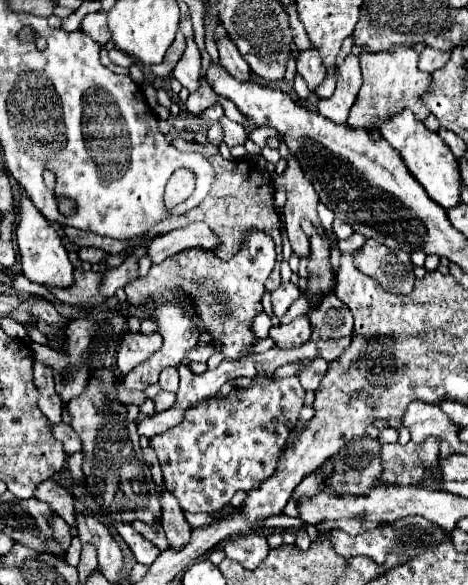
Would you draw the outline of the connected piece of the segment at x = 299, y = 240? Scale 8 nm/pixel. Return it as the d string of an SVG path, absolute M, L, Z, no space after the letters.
M281 140L281 156L287 158L287 170L281 176L281 182L285 184L287 190L287 202L285 202L285 230L291 242L293 252L299 258L309 258L311 256L311 244L307 234L301 230L301 220L307 218L313 222L313 226L319 230L319 234L325 234L325 228L319 220L317 214L317 194L311 186L311 182L303 176L303 170L299 162L295 162L295 156L287 150L287 144Z

